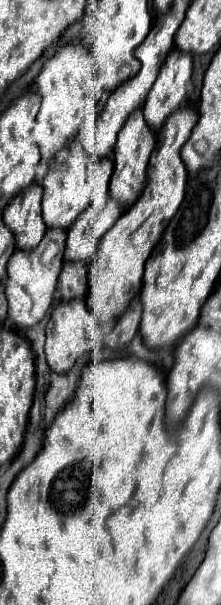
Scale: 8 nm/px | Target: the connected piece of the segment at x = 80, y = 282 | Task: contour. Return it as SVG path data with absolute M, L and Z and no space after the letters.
M65 262L57 282L57 290L61 302L83 298L87 294L87 266L83 262Z

